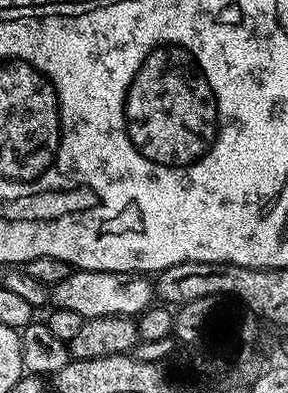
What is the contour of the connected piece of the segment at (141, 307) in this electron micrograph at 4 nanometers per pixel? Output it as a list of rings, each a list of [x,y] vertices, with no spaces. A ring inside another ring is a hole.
[[[73,269],[72,274],[66,276],[66,280],[62,280],[50,290],[50,298],[55,309],[78,312],[78,316],[84,319],[98,316],[122,316],[123,318],[139,316],[153,305],[157,294],[157,283],[149,275],[110,272],[102,269]]]

